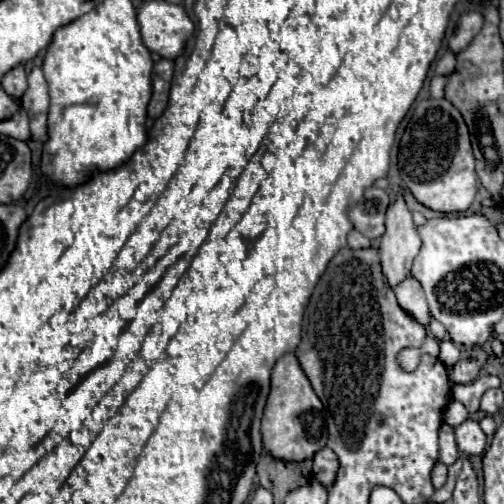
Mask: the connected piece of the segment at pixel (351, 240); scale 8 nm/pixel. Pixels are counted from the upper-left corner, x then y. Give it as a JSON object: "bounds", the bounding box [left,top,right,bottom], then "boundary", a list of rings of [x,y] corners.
{"bounds":[348,231,370,249],"boundary":[[[352,231],[350,235],[348,235],[348,247],[350,249],[364,249],[364,247],[368,247],[370,245],[370,239],[368,237],[364,237],[360,231]]]}

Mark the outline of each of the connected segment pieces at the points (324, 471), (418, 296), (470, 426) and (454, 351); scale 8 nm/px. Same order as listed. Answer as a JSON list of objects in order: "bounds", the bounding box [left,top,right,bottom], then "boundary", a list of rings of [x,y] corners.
[{"bounds":[314,447,340,489],"boundary":[[[324,447],[322,451],[318,451],[314,455],[314,479],[324,483],[326,489],[330,489],[332,483],[336,481],[338,467],[340,467],[340,463],[338,463],[338,457],[332,449]]]},{"bounds":[394,277,430,327],"boundary":[[[406,277],[394,289],[394,293],[396,293],[400,307],[404,307],[404,311],[408,311],[408,315],[412,315],[412,319],[416,319],[416,323],[420,323],[422,327],[428,327],[430,311],[428,311],[420,283],[414,277]]]},{"bounds":[454,419,486,457],"boundary":[[[466,419],[462,425],[458,425],[454,429],[454,435],[456,435],[456,445],[458,445],[458,451],[460,453],[464,453],[468,457],[474,457],[474,455],[482,455],[484,453],[486,435],[480,429],[478,421]]]},{"bounds":[439,341,460,367],"boundary":[[[451,341],[440,342],[439,359],[448,367],[452,367],[458,361],[460,351],[456,345]]]}]

